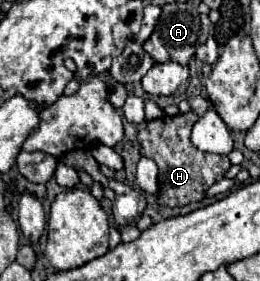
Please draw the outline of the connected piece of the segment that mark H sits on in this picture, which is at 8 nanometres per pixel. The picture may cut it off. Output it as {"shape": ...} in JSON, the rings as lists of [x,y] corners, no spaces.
{"shape":[[[189,110],[177,116],[163,116],[157,120],[147,122],[147,126],[143,130],[139,130],[139,144],[141,144],[141,156],[155,160],[157,168],[159,168],[159,192],[157,192],[157,202],[169,208],[175,206],[185,206],[191,202],[201,202],[205,200],[205,192],[207,188],[211,188],[215,182],[219,182],[231,162],[227,156],[221,154],[207,154],[207,152],[199,152],[193,144],[191,144],[191,124],[195,124],[199,116]]]}

